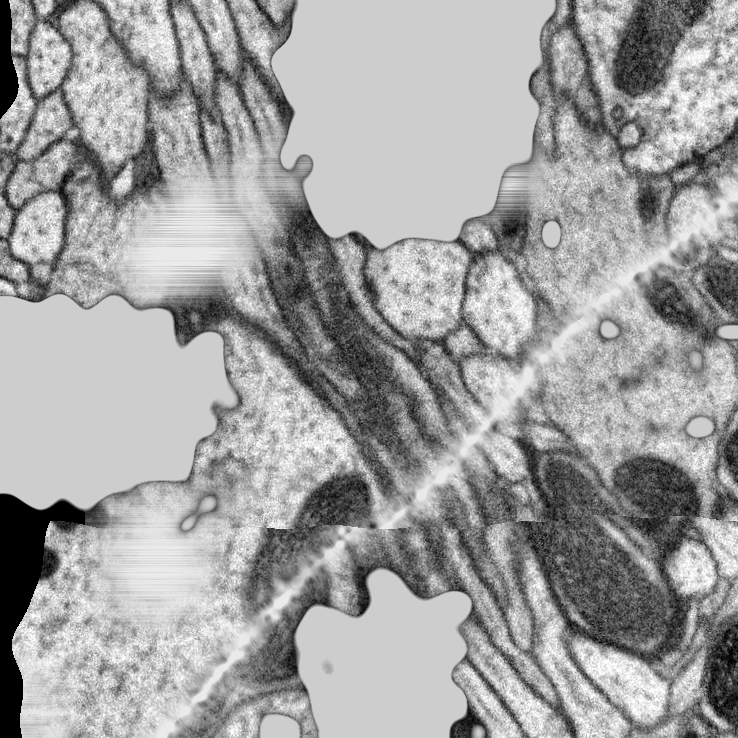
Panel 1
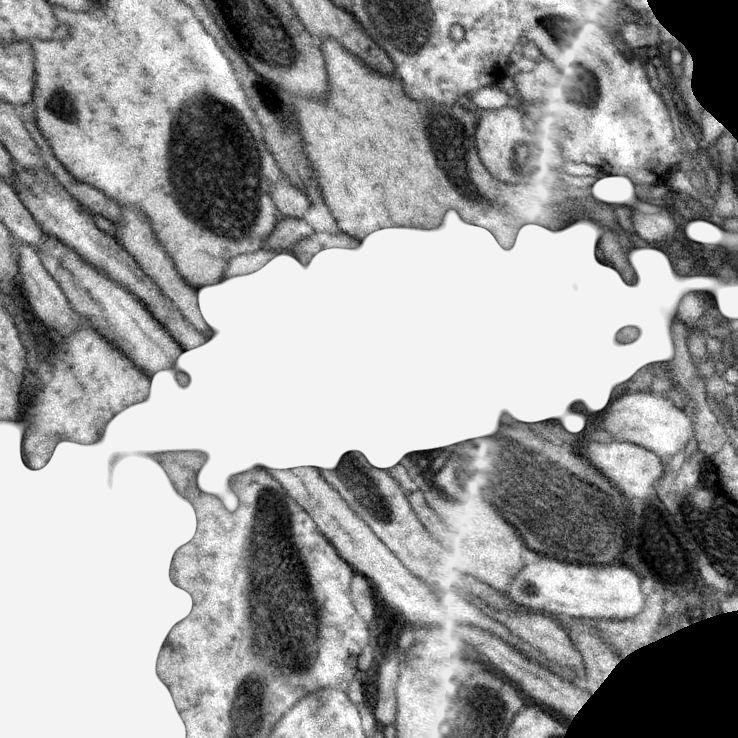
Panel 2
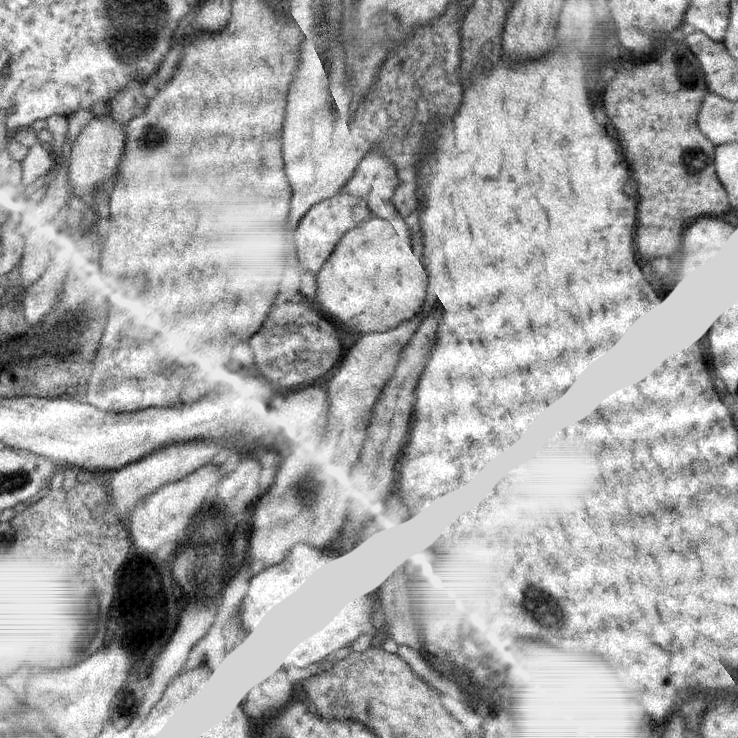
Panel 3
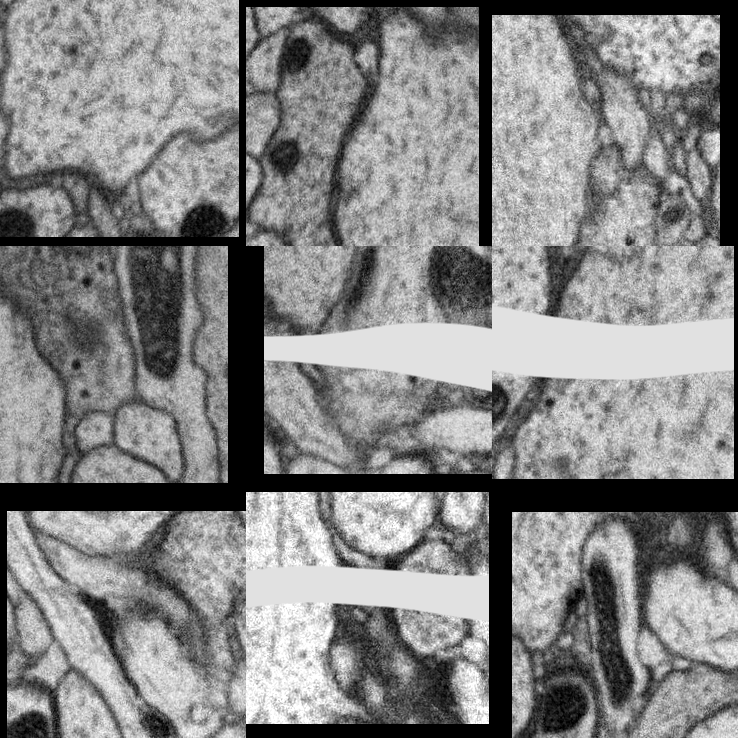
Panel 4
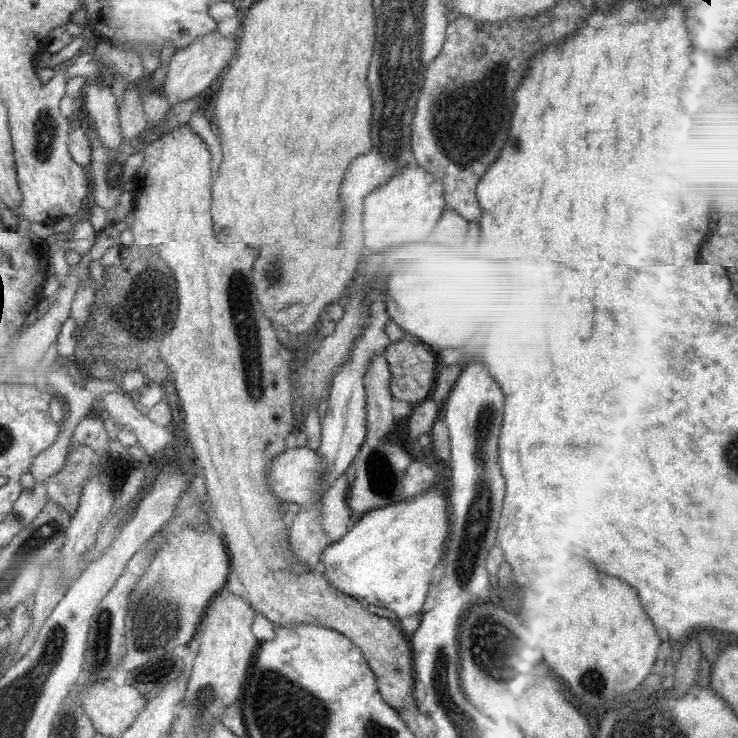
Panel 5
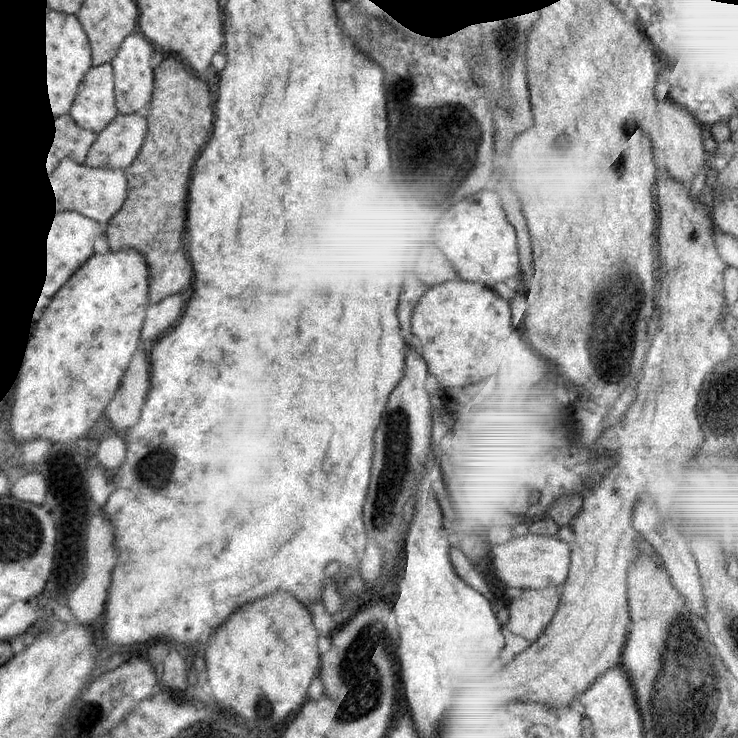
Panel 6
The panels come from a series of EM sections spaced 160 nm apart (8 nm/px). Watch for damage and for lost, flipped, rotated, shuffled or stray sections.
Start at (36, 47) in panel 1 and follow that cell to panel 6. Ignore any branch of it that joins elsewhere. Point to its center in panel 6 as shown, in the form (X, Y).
(133, 79)

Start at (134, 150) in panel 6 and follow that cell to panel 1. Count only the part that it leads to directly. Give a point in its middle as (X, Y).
(51, 118)

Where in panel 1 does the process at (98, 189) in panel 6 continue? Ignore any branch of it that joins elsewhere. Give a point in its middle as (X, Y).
(48, 172)

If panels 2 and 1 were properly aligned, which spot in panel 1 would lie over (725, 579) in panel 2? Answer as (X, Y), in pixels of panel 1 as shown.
(729, 692)

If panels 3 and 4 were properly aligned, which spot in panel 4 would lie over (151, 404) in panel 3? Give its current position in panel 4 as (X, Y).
(377, 406)

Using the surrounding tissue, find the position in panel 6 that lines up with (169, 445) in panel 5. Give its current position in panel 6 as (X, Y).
(688, 552)

